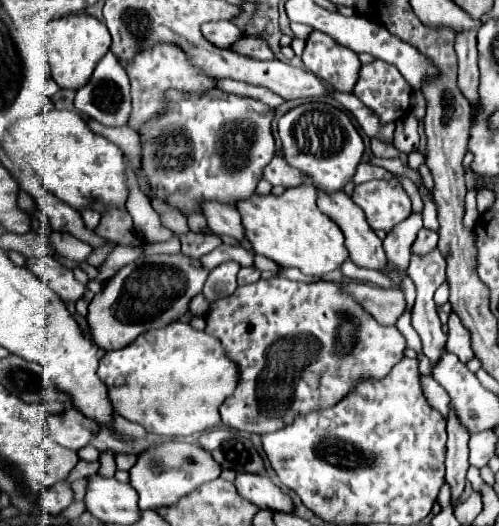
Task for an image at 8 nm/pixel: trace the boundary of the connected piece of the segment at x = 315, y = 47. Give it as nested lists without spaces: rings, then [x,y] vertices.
[[[318,31],[310,33],[310,41],[306,41],[306,49],[302,53],[302,63],[332,89],[348,93],[352,91],[360,71],[360,61],[354,51]]]

